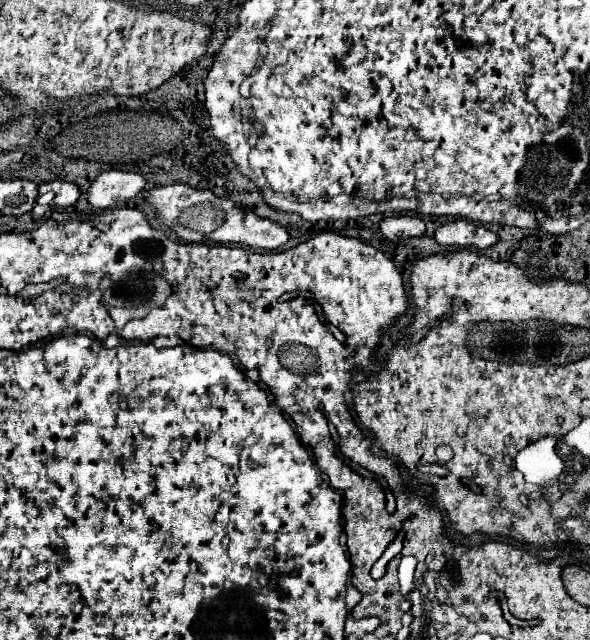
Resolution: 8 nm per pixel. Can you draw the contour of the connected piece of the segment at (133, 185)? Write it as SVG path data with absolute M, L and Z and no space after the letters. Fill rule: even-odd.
M108 170L102 172L88 188L88 202L96 208L116 208L136 198L146 186L146 178L136 172Z

